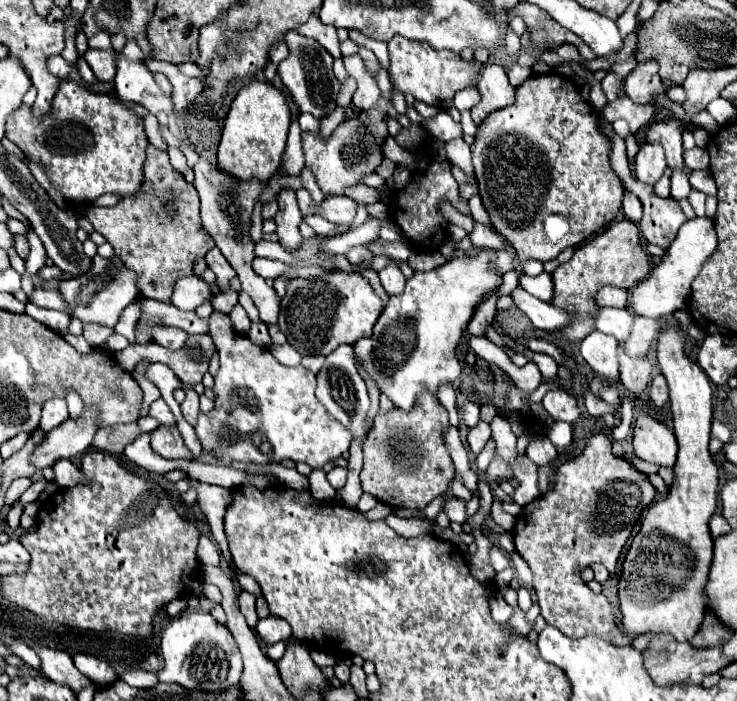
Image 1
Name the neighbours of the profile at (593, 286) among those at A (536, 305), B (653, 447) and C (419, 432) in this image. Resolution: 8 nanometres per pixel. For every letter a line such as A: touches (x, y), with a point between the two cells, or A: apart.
A: touches (567, 311)
B: apart
C: apart

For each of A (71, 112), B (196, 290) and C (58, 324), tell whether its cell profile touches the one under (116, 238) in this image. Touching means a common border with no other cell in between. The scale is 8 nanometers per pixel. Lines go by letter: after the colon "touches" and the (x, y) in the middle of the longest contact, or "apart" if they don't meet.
A: touches (142, 172)
B: touches (174, 285)
C: apart

